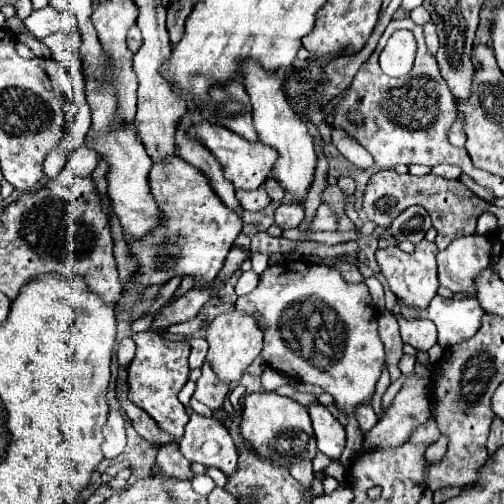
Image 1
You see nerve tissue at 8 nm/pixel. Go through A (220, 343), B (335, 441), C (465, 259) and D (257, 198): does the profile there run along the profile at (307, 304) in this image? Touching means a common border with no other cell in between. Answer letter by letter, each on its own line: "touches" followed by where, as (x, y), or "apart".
A: touches (245, 313)
B: touches (346, 441)
C: apart
D: apart

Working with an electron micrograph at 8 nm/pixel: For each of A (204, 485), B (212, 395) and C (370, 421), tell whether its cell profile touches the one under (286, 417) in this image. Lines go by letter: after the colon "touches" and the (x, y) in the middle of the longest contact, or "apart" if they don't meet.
A: apart
B: apart
C: apart

